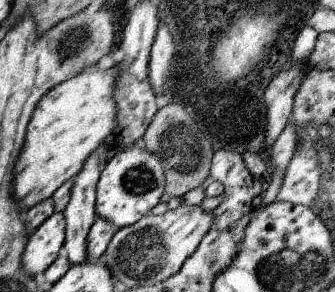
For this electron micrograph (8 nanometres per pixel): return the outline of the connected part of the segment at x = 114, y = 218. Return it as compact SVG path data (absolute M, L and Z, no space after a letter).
M143 144L124 148L107 161L97 184L96 216L110 221L117 230L136 224L150 214L164 193L164 171L160 158Z

